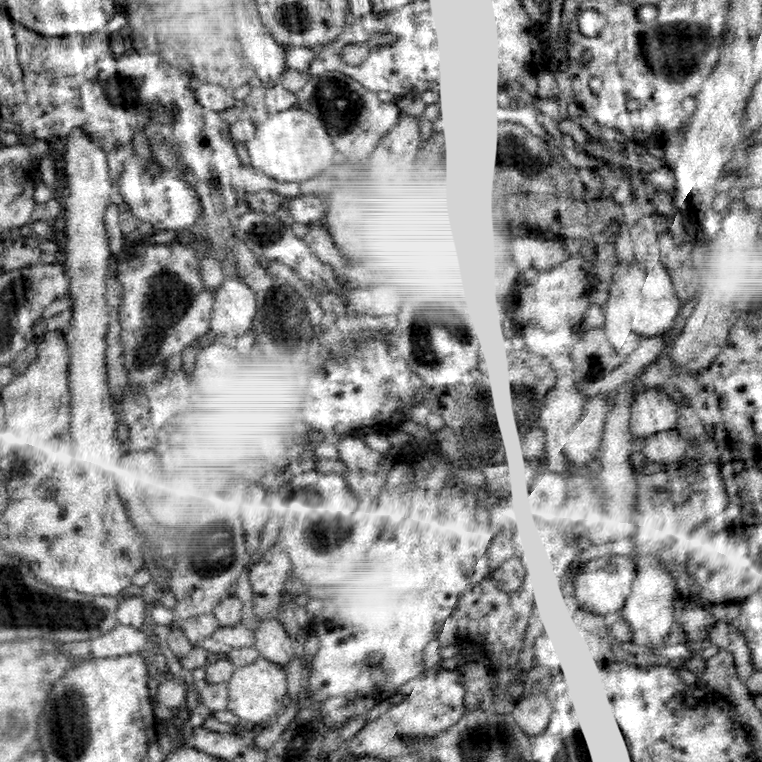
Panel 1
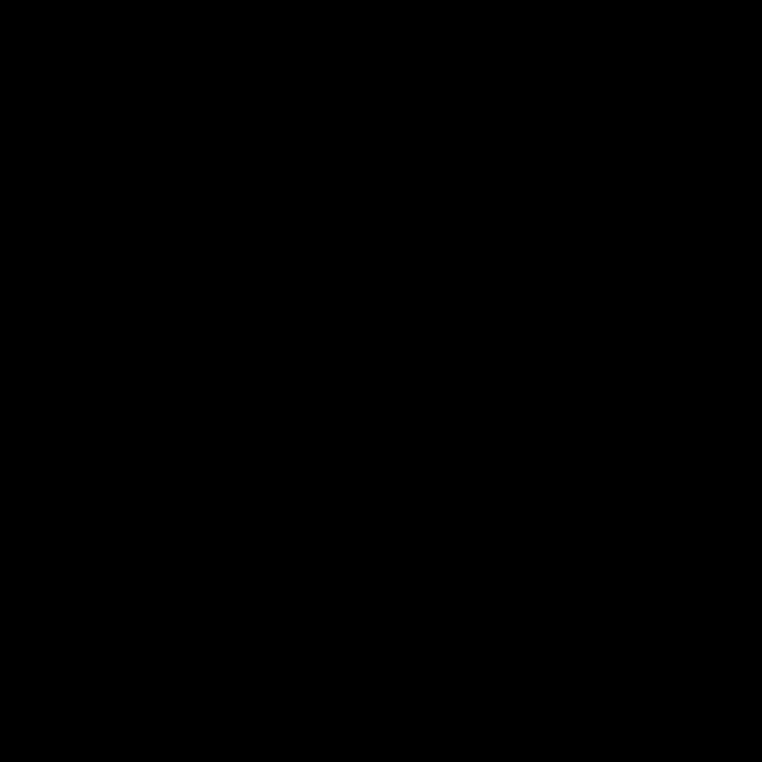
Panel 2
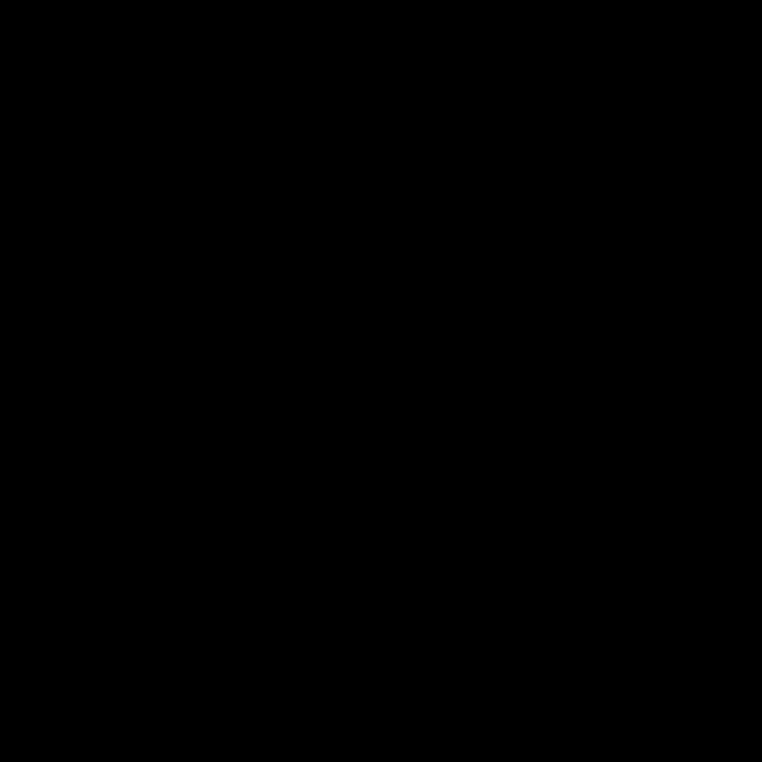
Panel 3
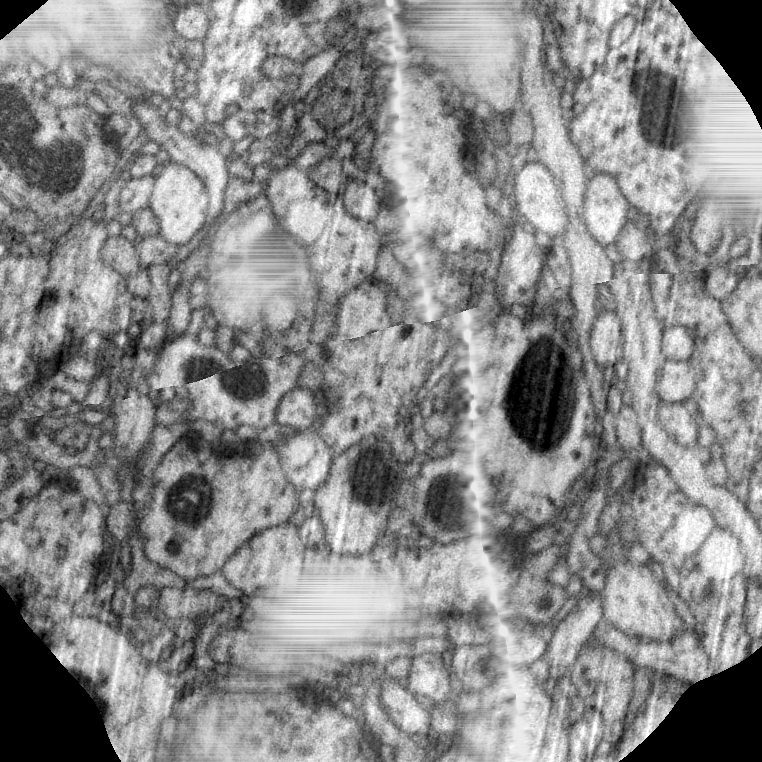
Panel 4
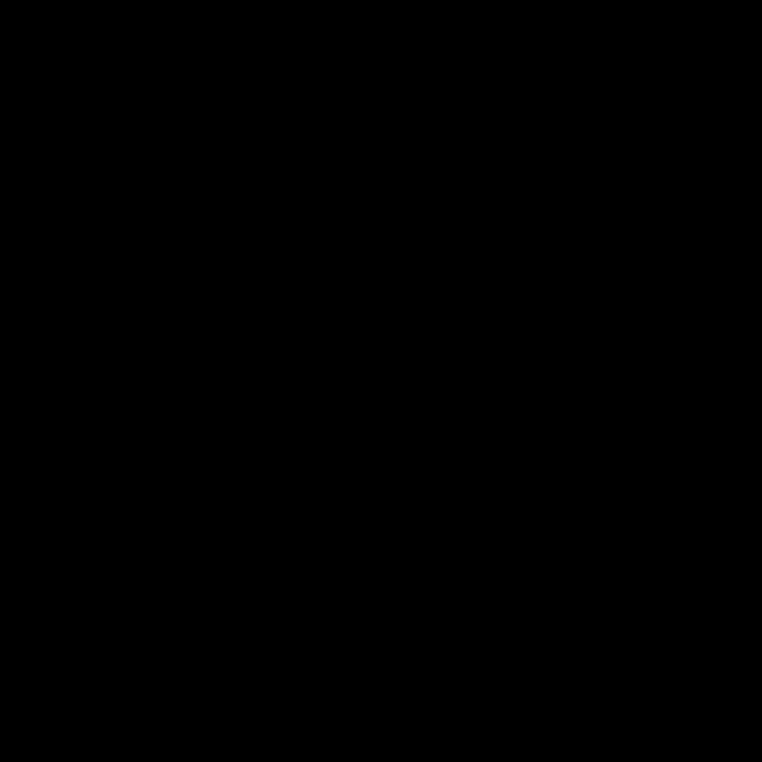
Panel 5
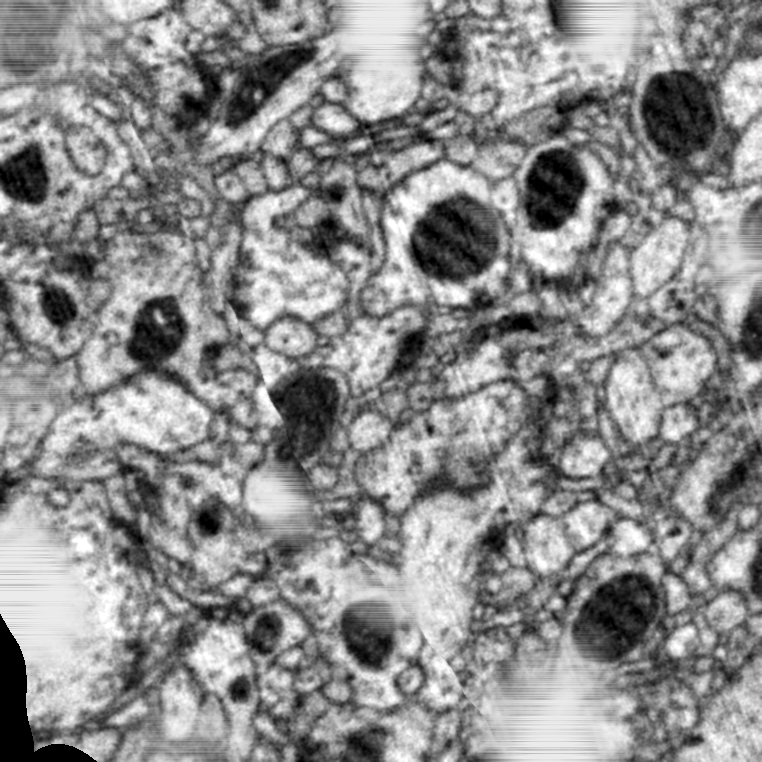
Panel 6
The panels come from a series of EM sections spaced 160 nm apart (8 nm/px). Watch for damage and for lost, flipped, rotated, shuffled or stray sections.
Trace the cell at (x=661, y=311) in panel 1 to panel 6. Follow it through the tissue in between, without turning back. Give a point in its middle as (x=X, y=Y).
(x=632, y=400)

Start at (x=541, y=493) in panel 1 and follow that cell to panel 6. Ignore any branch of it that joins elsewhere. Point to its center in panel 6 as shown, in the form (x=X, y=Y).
(x=584, y=457)

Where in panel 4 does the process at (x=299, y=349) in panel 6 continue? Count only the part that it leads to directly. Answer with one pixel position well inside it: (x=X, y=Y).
(x=297, y=409)

